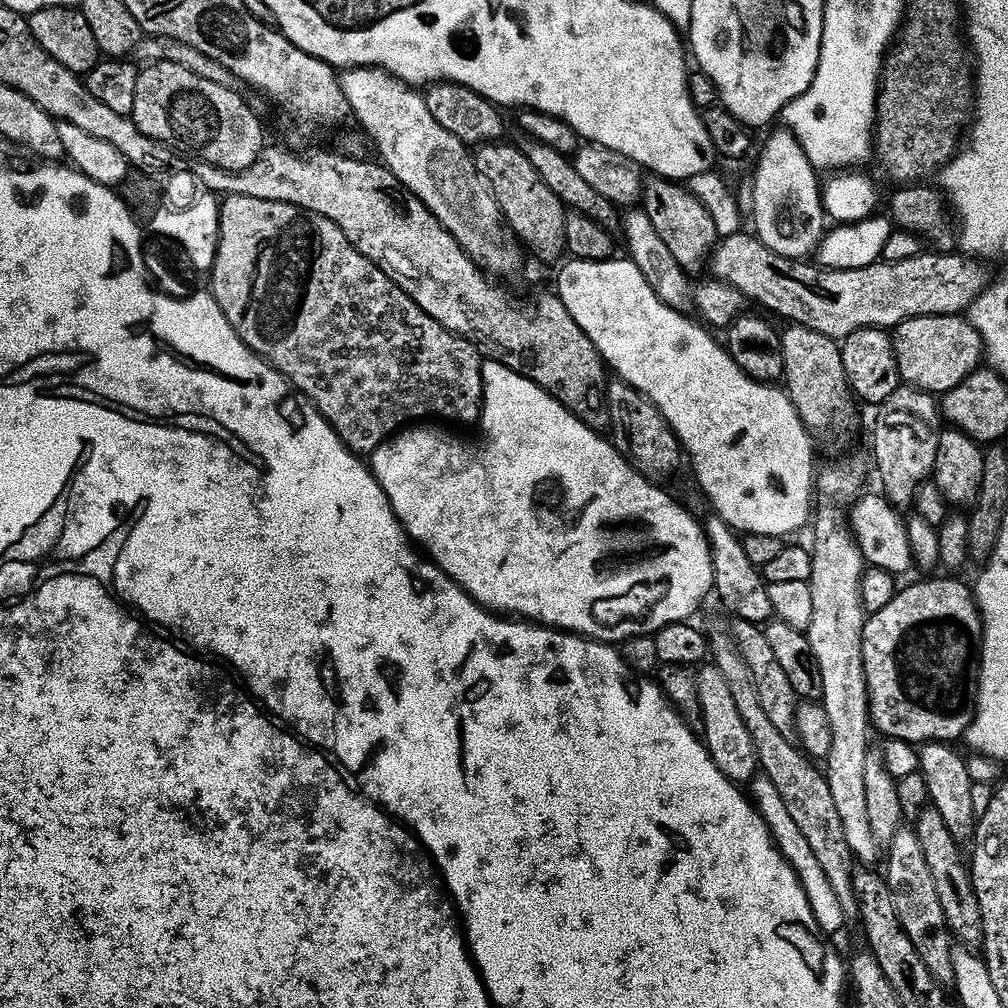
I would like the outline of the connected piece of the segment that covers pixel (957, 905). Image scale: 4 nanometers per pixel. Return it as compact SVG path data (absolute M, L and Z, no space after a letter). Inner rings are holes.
M932 805L925 808L914 818L912 827L921 843L922 854L929 863L930 874L934 877L934 887L938 902L942 902L942 914L948 923L948 930L961 945L976 946L984 939L982 932L982 910L974 894L972 873L960 854L960 844L946 828L942 815Z

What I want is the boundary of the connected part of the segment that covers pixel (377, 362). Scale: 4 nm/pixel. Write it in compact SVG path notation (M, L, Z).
M224 196L219 201L219 215L219 236L216 257L210 271L210 291L222 314L226 314L226 322L230 322L238 338L242 338L242 342L246 342L250 350L257 352L271 368L284 375L293 389L309 400L332 423L332 429L342 438L349 452L370 454L405 422L420 422L423 421L420 420L423 416L441 416L444 420L457 420L460 424L475 425L479 421L480 404L484 400L480 352L470 342L434 322L434 318L430 318L430 314L426 314L426 310L422 310L422 306L418 306L414 298L407 296L378 265L367 260L348 241L346 234L342 234L342 230L338 230L338 226L330 222L330 218L322 218L322 214L302 210L286 202L270 202L266 198L249 196Z

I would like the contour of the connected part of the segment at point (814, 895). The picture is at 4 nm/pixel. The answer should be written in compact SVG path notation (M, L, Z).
M760 774L751 781L750 787L752 787L752 792L750 791L751 799L760 812L761 818L766 822L778 850L798 874L798 878L802 882L802 890L806 890L810 910L814 910L814 918L818 922L820 931L825 934L838 931L846 923L842 905L838 902L838 894L834 894L834 886L830 886L830 878L826 878L822 866L818 866L818 858L814 858L814 850L810 850L810 842L806 842L802 830L794 823L794 817L787 812L774 782L770 782L770 778Z

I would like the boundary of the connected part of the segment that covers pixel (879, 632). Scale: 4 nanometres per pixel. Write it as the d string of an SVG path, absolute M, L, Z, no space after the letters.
M955 575L936 576L933 580L920 580L917 584L908 584L901 587L882 606L882 610L871 613L865 619L864 629L862 630L862 666L864 667L864 681L868 687L868 714L870 724L873 729L881 732L881 737L894 740L905 740L907 744L920 746L925 741L956 742L960 736L967 733L972 715L976 713L976 690L978 687L978 677L980 674L980 643L984 637L984 619L980 616L980 607L976 605L976 598L971 587L968 588L960 580L955 580Z

